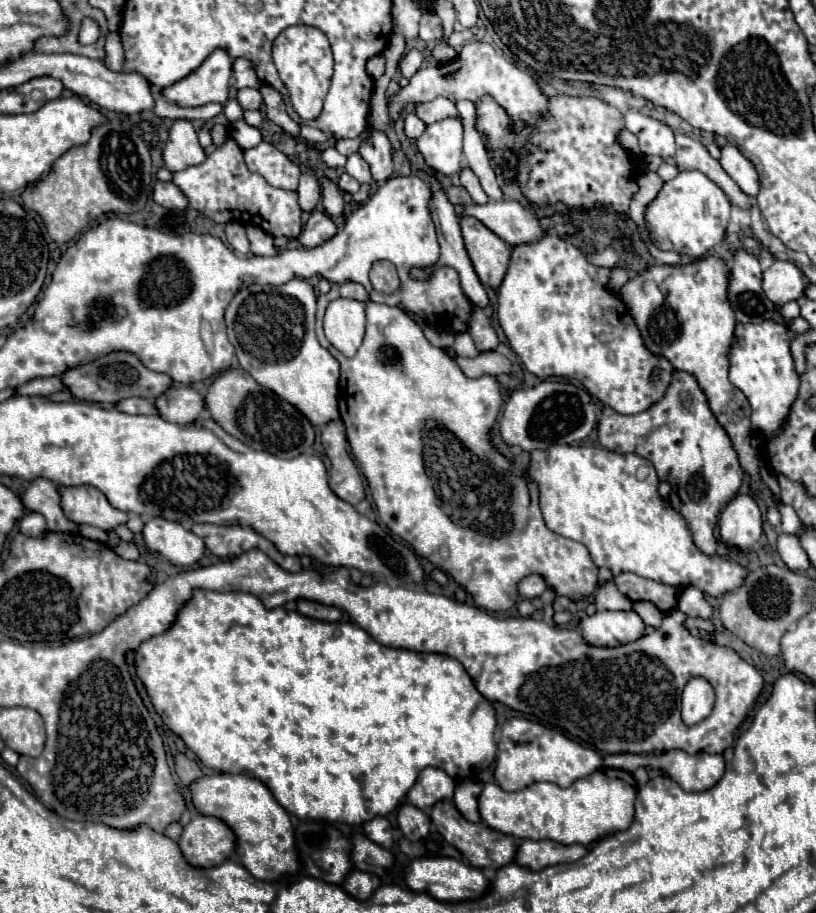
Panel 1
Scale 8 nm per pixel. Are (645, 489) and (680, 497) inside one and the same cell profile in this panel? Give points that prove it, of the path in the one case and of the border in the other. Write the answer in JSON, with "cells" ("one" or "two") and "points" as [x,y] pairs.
{"cells":"two","points":[[667,500],[667,503],[672,504],[675,509],[681,512],[685,521],[689,524],[695,545],[707,555],[714,555],[716,553]]}

